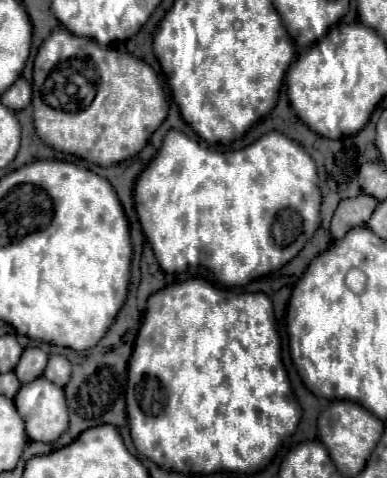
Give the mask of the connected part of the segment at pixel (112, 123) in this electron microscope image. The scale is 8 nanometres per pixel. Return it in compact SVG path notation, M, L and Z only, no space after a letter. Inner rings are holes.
M55 28L41 44L34 60L32 87L34 96L31 104L37 134L51 148L67 154L71 152L99 166L111 166L141 152L151 134L161 126L161 122L167 116L165 110L167 102L163 98L163 90L159 86L157 74L149 64L131 56L125 50L111 46L101 47L91 38L71 36L71 32L67 32L65 28ZM71 58L91 58L99 72L97 96L85 110L79 112L55 110L47 106L39 94L41 92L39 88L43 88L41 84L45 84L43 80L51 78L49 72L53 70L53 66L61 60L71 60Z

